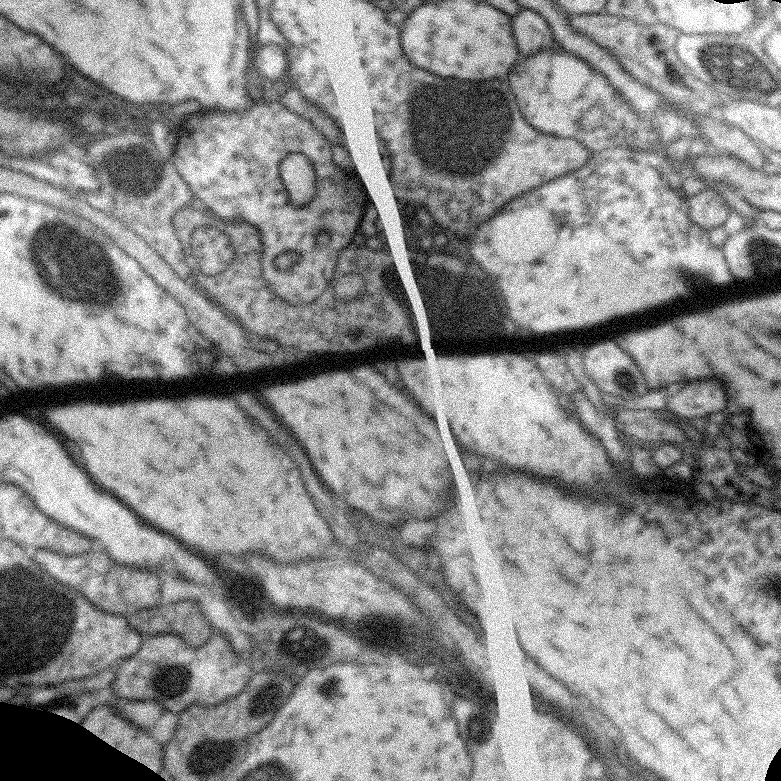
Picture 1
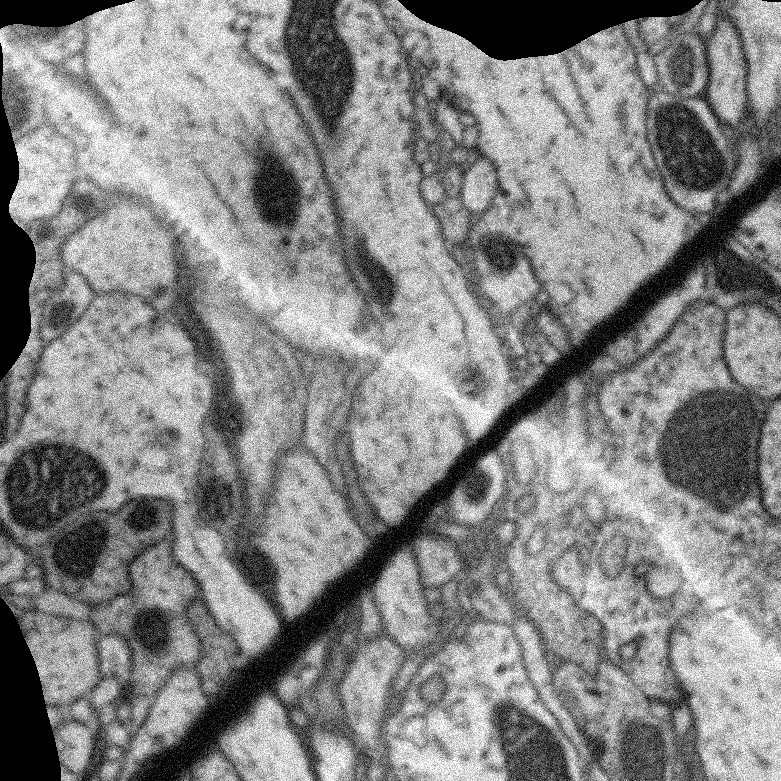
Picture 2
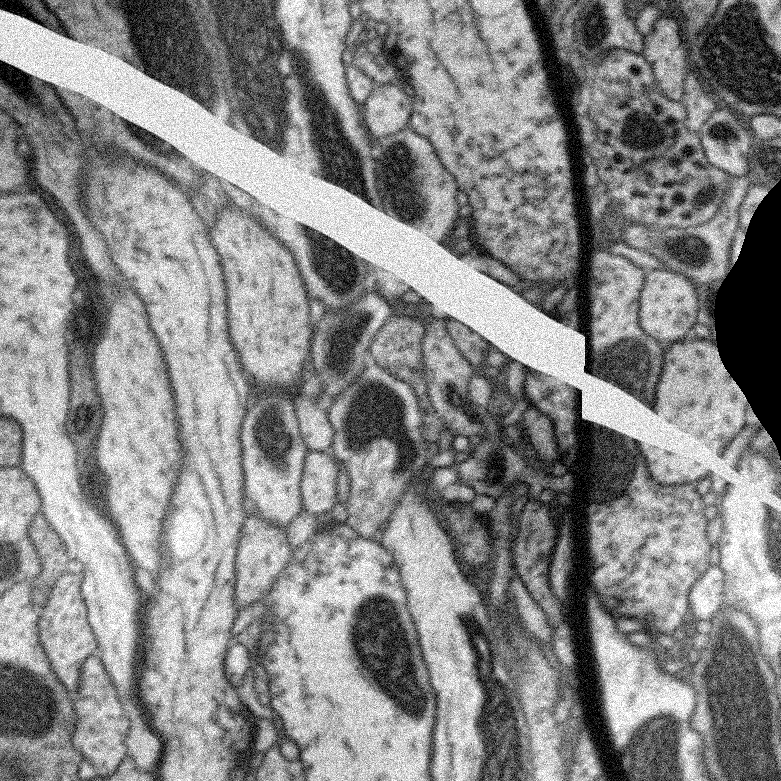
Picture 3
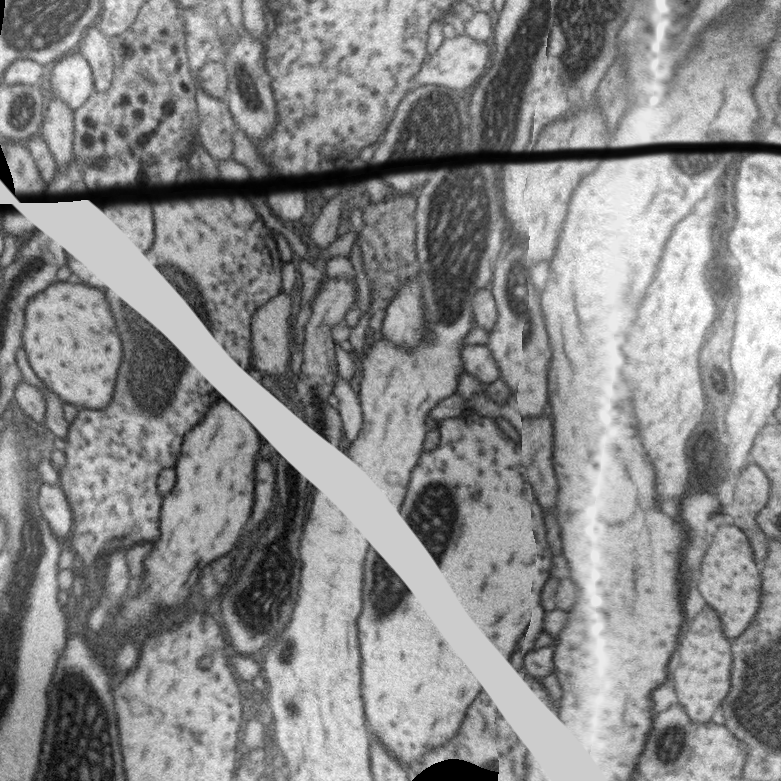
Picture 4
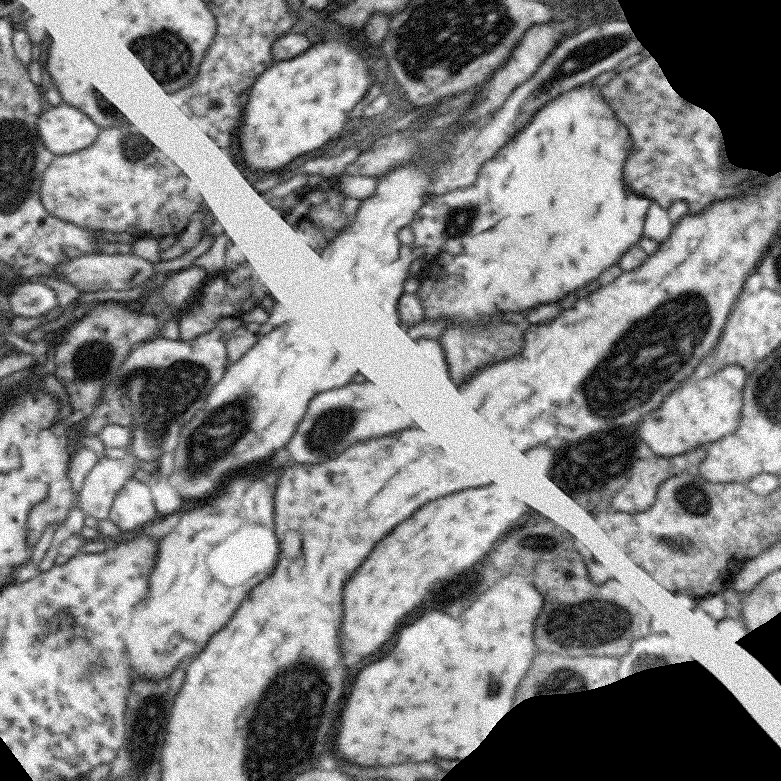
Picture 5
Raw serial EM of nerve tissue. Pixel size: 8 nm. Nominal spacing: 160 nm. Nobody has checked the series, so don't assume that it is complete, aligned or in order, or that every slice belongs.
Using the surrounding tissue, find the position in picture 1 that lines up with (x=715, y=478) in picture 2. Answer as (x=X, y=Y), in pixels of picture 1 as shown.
(x=425, y=116)

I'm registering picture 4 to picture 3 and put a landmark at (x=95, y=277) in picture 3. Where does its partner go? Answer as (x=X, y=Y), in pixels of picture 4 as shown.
(x=706, y=229)

